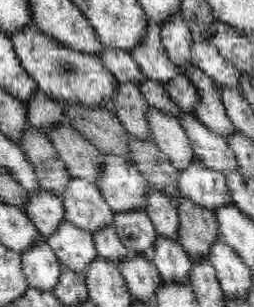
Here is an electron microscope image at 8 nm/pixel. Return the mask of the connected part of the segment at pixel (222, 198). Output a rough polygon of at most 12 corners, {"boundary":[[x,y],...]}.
{"boundary":[[199,158],[179,171],[182,198],[217,212],[234,204],[227,178]]}

